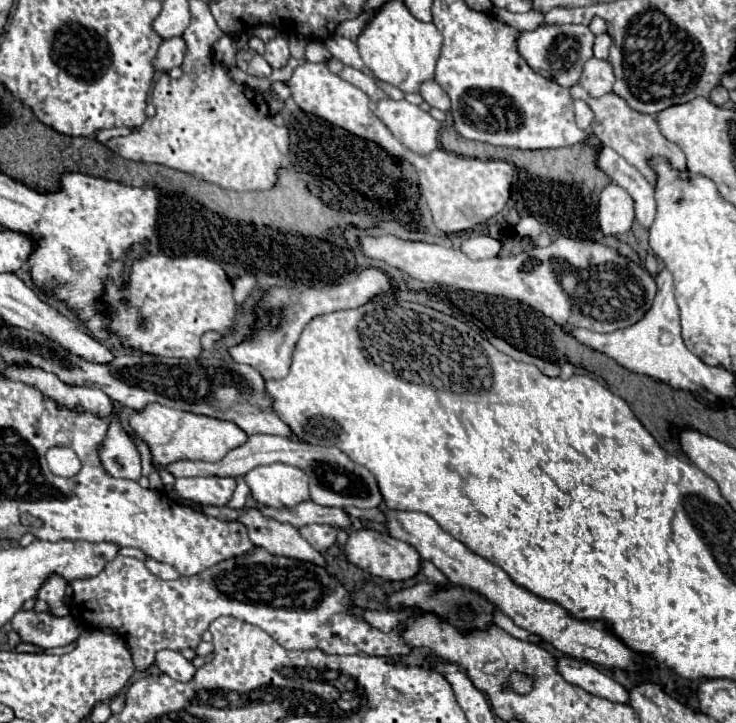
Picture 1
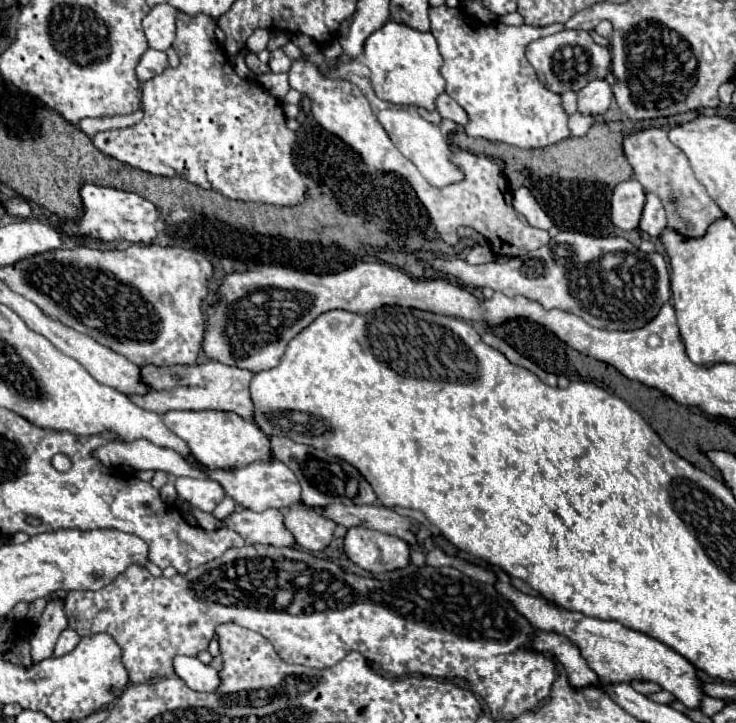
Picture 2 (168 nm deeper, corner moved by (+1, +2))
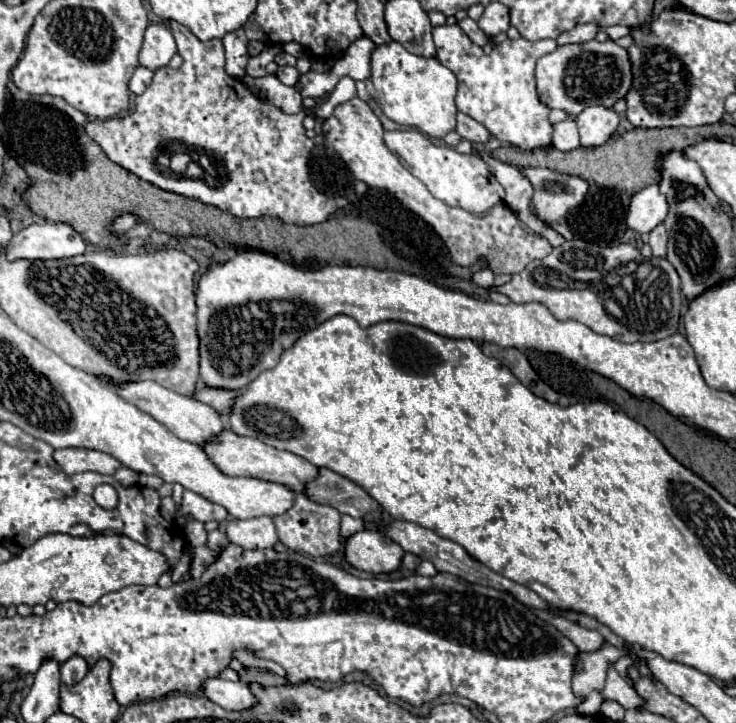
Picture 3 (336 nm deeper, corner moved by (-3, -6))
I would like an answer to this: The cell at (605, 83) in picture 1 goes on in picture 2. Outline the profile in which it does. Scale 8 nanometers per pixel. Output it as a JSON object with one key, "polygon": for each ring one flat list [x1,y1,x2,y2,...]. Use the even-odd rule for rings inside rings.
{"polygon":[[590,81,584,89,580,89,578,93,578,111,586,113,586,115,598,115,604,113,610,105,612,99,612,87,608,85,608,81]]}

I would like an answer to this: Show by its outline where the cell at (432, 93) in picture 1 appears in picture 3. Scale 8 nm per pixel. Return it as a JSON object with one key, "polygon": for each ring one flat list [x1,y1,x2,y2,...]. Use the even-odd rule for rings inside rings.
{"polygon":[[458,113,458,125,456,125,456,133,464,139,468,139,470,143,486,143,490,141,490,133,484,125,480,125,478,121,474,121,472,117]]}

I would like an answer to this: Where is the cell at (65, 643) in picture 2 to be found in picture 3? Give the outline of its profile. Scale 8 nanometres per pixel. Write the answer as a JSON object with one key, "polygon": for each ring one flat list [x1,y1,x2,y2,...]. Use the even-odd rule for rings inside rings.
{"polygon":[[70,657,64,665,62,665,62,669,60,669,60,673,62,673,62,683,64,685,74,685,76,681,82,681,84,679,84,675,88,673,88,665,86,665,86,661,82,659,82,657]]}

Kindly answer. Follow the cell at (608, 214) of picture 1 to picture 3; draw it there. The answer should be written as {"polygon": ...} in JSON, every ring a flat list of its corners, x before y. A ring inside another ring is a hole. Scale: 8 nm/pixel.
{"polygon":[[650,185,632,197,626,223,638,233,650,233,656,225,664,223,666,215,668,201,664,201,664,195,660,193,658,185]]}

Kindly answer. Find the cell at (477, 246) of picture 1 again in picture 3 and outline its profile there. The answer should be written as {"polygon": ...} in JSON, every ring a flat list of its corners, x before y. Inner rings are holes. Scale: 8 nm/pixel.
{"polygon":[[484,269,484,271,478,271,472,281,478,285,478,287,484,287,484,289,490,289,494,285,494,273,490,269]]}

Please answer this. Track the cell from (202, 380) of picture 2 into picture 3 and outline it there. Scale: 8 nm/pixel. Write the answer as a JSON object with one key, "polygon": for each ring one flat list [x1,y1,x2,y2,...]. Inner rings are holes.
{"polygon":[[202,387,194,393,194,397,210,407,214,407,218,413,222,415,228,415,230,409,232,409,232,403,234,403,234,397,238,393,236,391,226,391,226,389,210,389,210,387]]}

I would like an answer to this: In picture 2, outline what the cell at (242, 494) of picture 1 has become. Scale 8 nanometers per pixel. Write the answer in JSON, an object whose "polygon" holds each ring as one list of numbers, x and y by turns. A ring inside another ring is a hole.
{"polygon":[[224,497,224,501,212,511,212,515,216,517,216,519,224,519,224,517,228,517,232,511,236,509,236,501,232,501,232,497]]}

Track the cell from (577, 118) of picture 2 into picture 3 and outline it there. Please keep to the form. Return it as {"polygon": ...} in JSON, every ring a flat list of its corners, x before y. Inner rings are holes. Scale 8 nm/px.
{"polygon":[[574,117,564,119,560,123,554,123,552,145,558,147,560,151,572,151,572,149,580,147,580,137,578,137,578,129,576,129]]}

